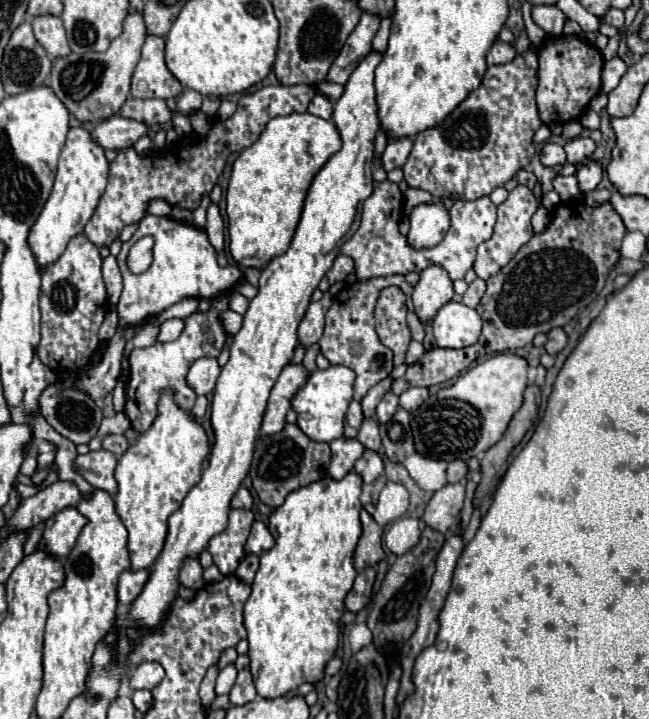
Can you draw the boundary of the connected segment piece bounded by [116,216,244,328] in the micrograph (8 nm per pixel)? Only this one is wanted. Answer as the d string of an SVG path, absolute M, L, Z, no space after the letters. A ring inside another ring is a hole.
M146 216L142 218L136 234L122 244L118 254L118 266L124 278L124 290L118 300L118 328L128 328L142 324L144 320L158 316L172 304L180 302L182 298L206 298L214 300L226 292L232 292L236 284L244 280L244 272L238 266L220 266L216 260L216 250L208 240L206 230L200 230L192 224L174 220L170 216ZM144 236L154 238L154 262L144 274L132 274L126 266L128 250L134 242Z

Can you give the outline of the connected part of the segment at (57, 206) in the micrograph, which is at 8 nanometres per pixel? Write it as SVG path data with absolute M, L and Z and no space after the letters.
M84 126L70 128L66 144L58 160L54 188L50 192L50 198L46 200L46 206L40 218L32 226L32 232L28 238L30 248L34 250L36 260L42 268L58 260L58 256L66 250L66 244L70 242L70 238L74 238L78 232L84 230L86 222L94 214L94 208L106 188L108 170L110 170L110 162L106 160L104 148L92 138L90 130L86 130Z

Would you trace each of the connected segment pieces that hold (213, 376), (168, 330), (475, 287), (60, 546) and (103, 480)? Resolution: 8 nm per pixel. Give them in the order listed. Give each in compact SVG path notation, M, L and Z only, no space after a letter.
M200 358L192 364L190 372L188 372L188 380L190 386L200 394L210 394L216 386L216 380L220 376L220 366L216 358Z
M174 318L174 320L166 320L162 326L160 326L160 334L158 334L158 340L160 342L170 342L170 340L176 340L180 336L180 332L184 330L184 322Z
M476 278L476 280L468 286L462 302L464 302L466 306L470 306L470 308L476 308L478 302L480 302L480 298L484 296L484 292L486 292L486 282L484 282L482 278Z
M68 506L60 512L56 512L54 516L50 516L46 520L46 530L44 536L40 540L40 548L48 550L50 554L64 558L70 554L70 550L74 548L74 542L80 534L80 530L88 524L86 516L82 516L78 512L78 508Z
M106 450L78 454L74 460L74 470L82 474L94 488L106 490L110 496L116 496L118 484L114 480L116 456Z

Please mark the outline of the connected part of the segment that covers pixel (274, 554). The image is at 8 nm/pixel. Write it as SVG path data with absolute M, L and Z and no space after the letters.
M348 472L342 480L332 480L332 478L324 478L320 482L314 482L306 488L300 488L296 492L290 492L284 500L284 504L280 508L274 510L274 514L270 516L270 534L274 536L276 544L266 550L262 556L260 556L260 568L254 576L254 582L252 582L252 594L248 598L248 602L244 604L244 628L248 632L248 656L250 656L250 672L252 672L252 678L254 678L254 686L256 686L256 692L258 696L262 698L280 698L280 696L286 696L288 692L296 690L300 684L304 682L310 682L310 684L318 684L324 680L324 668L328 664L328 660L334 658L336 654L336 648L338 648L338 636L340 636L340 626L338 626L338 618L342 618L344 614L344 596L346 592L350 592L352 584L356 578L356 570L354 564L352 564L352 556L356 548L356 542L362 534L362 528L360 528L360 490L362 490L362 478L356 474L356 472Z

